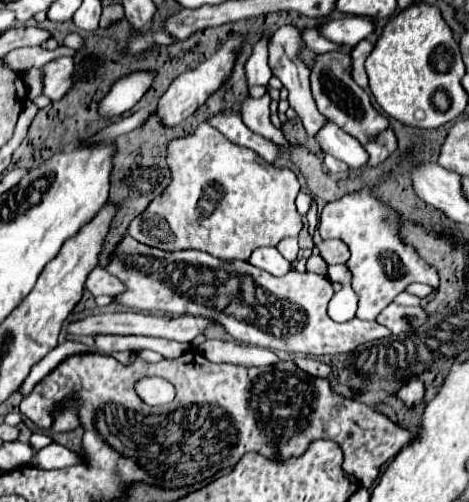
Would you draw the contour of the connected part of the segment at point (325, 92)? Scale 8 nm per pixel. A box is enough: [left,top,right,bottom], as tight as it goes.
[310,52,388,144]

